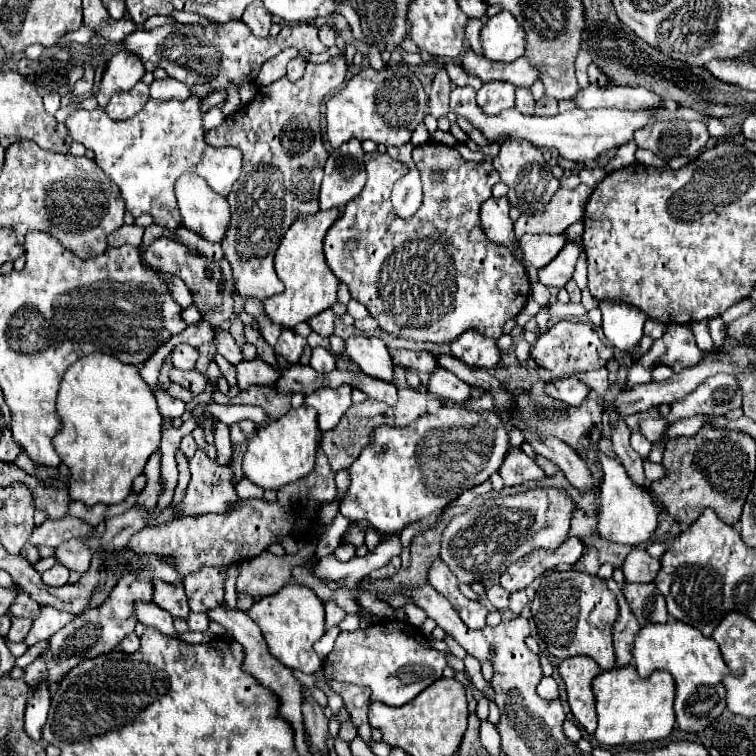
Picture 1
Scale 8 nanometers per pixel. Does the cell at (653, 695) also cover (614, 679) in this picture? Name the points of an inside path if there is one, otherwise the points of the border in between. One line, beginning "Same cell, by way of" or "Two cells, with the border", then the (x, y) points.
Same cell, by way of (653, 699), (617, 685)

